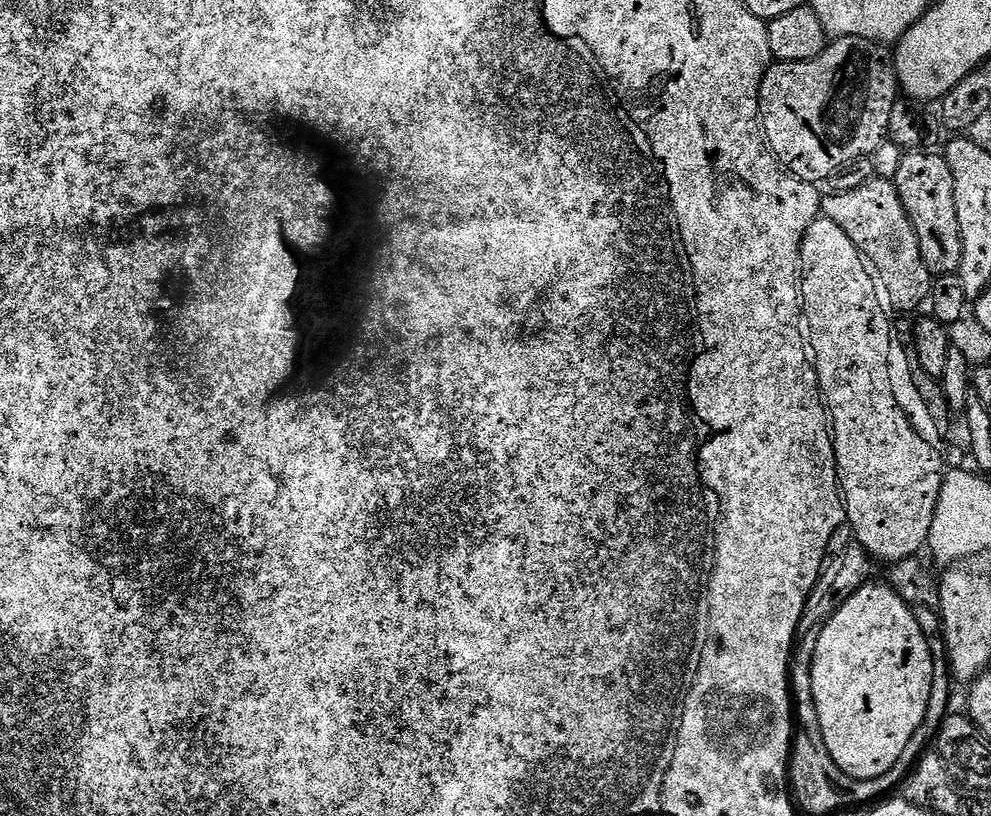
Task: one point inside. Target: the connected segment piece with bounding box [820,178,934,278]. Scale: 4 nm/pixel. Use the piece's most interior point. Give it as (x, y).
(872, 214)

